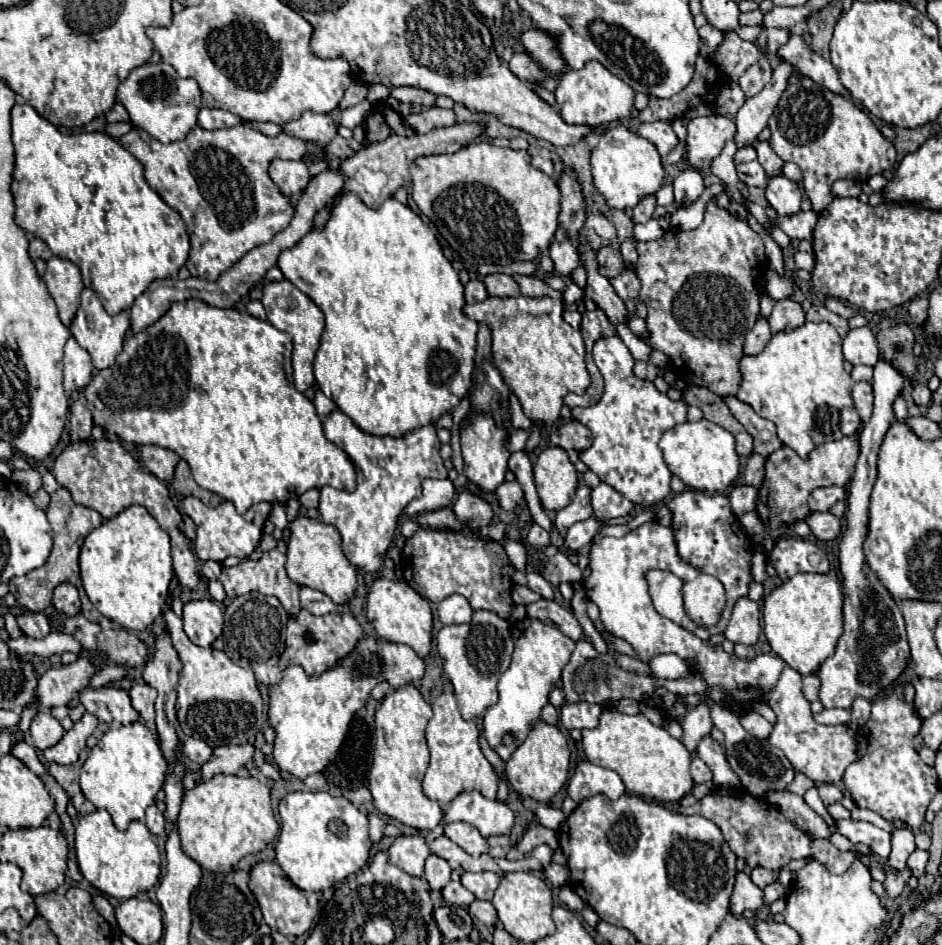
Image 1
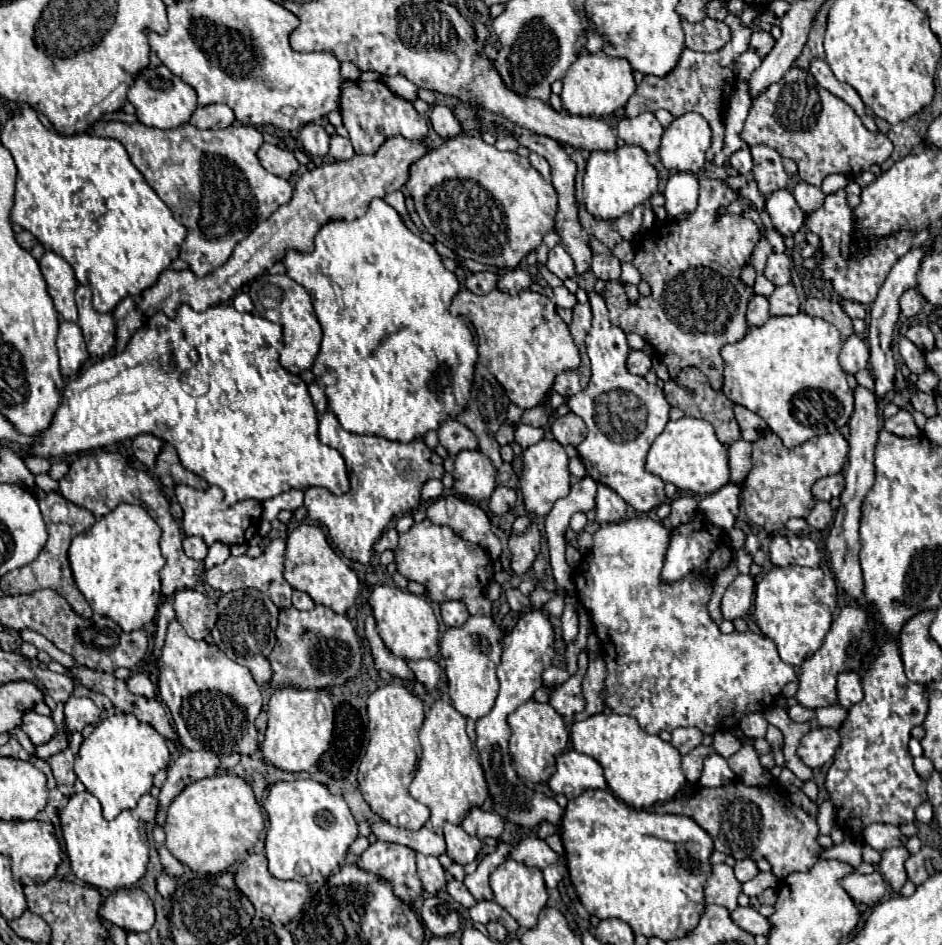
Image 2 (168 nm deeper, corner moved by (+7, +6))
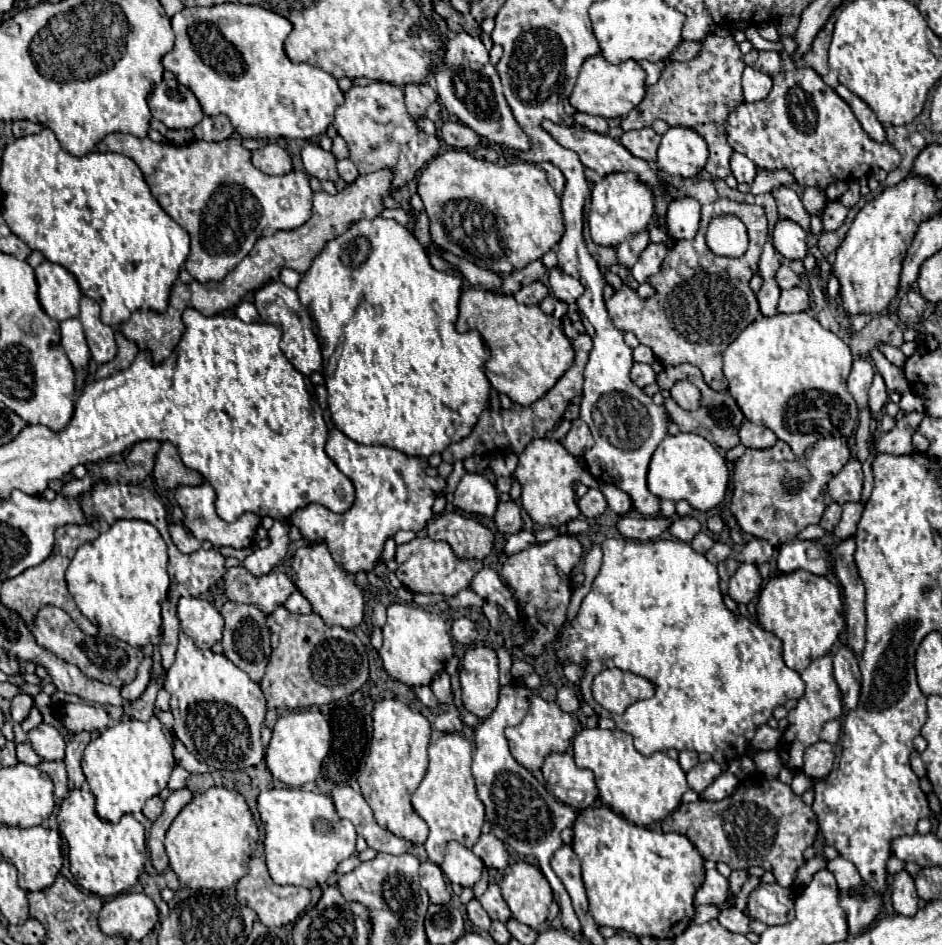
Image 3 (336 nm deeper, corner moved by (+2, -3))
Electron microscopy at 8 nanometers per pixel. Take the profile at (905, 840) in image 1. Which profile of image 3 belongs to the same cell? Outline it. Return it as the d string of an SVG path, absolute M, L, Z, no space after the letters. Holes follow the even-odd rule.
M906 870L898 872L894 876L892 902L894 902L894 912L898 916L914 916L914 912L918 912L916 886L914 886L914 880L910 878L910 874Z

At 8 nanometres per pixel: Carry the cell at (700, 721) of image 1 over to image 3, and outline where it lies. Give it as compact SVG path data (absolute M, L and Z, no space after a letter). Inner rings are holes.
M682 750L680 758L678 758L678 764L682 766L684 772L688 772L688 770L692 770L698 764L698 754L690 752L690 750Z

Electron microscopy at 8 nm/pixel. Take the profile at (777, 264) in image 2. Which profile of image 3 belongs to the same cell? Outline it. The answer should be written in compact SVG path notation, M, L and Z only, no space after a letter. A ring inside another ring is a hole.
M784 262L784 264L780 266L780 270L778 270L778 286L780 286L780 288L792 288L792 286L798 286L798 284L800 284L798 274L794 274L792 268Z

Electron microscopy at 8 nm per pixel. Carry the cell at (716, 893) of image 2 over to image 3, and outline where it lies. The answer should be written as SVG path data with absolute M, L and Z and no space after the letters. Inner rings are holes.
M706 870L706 878L694 896L694 904L722 904L728 898L728 880L718 870Z

